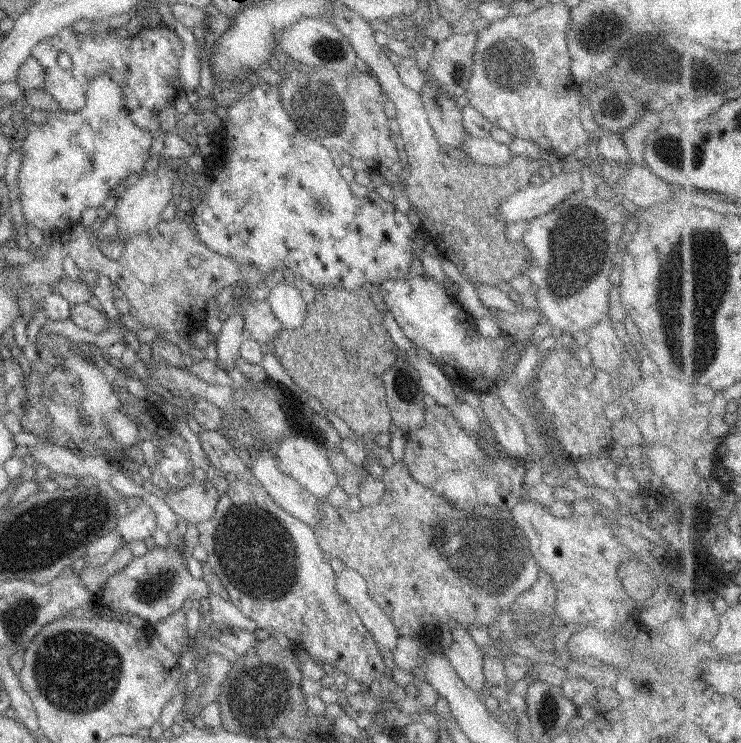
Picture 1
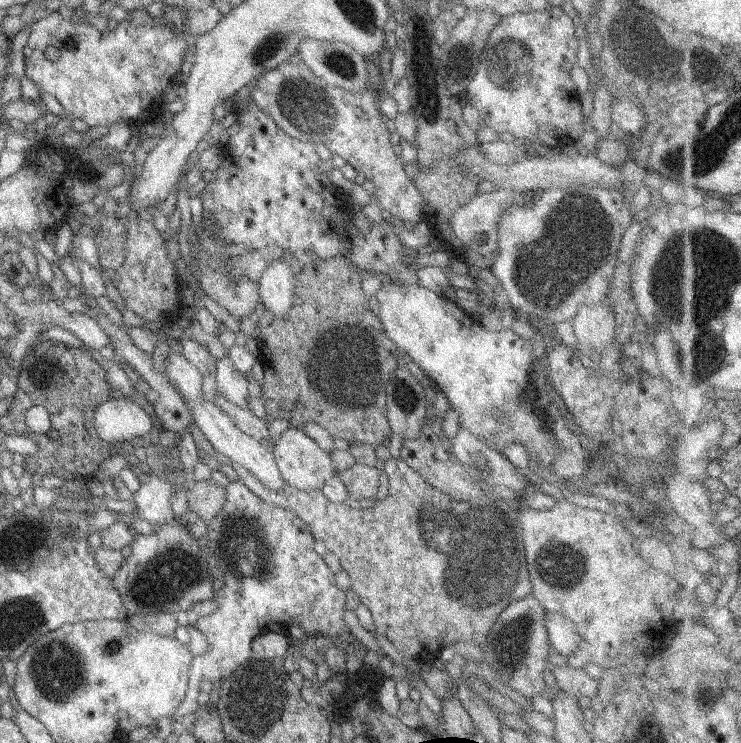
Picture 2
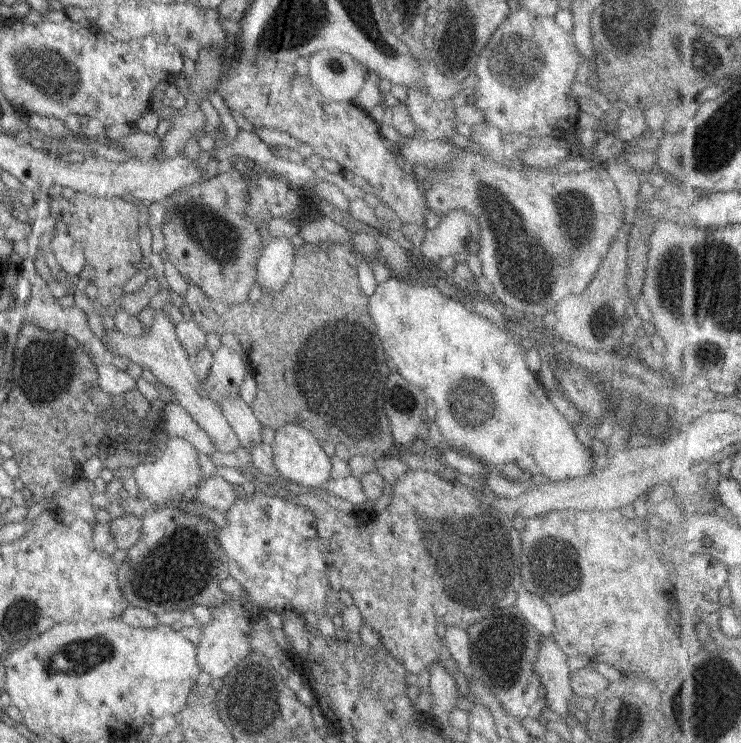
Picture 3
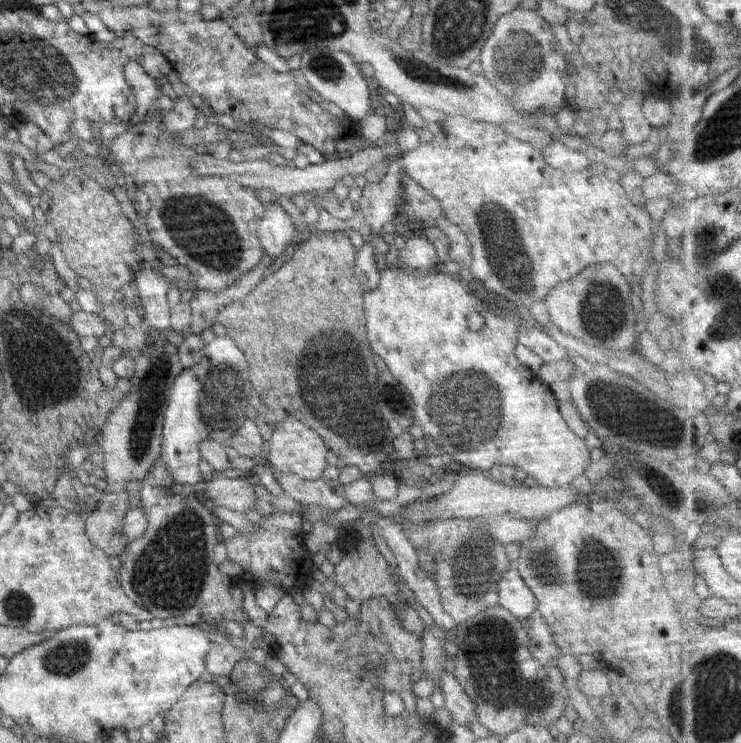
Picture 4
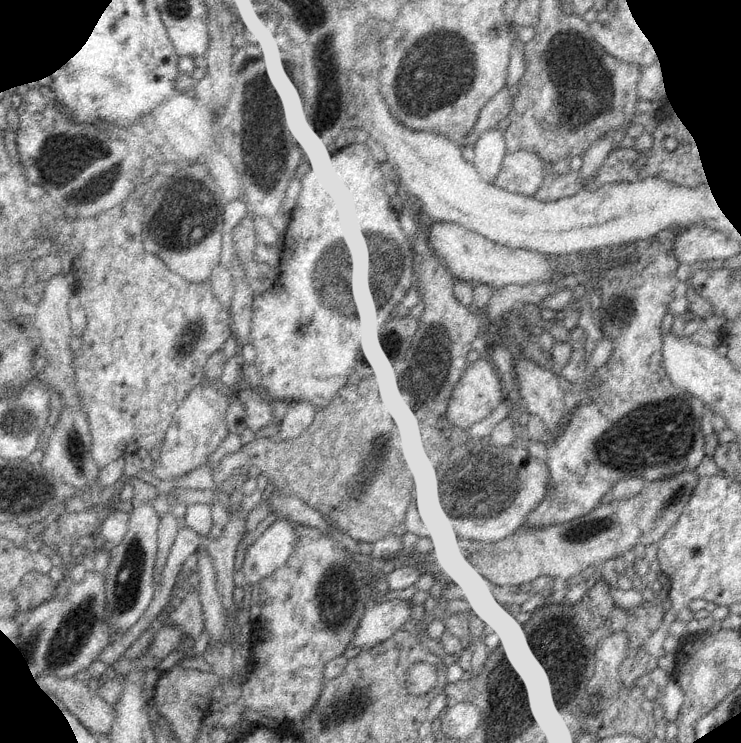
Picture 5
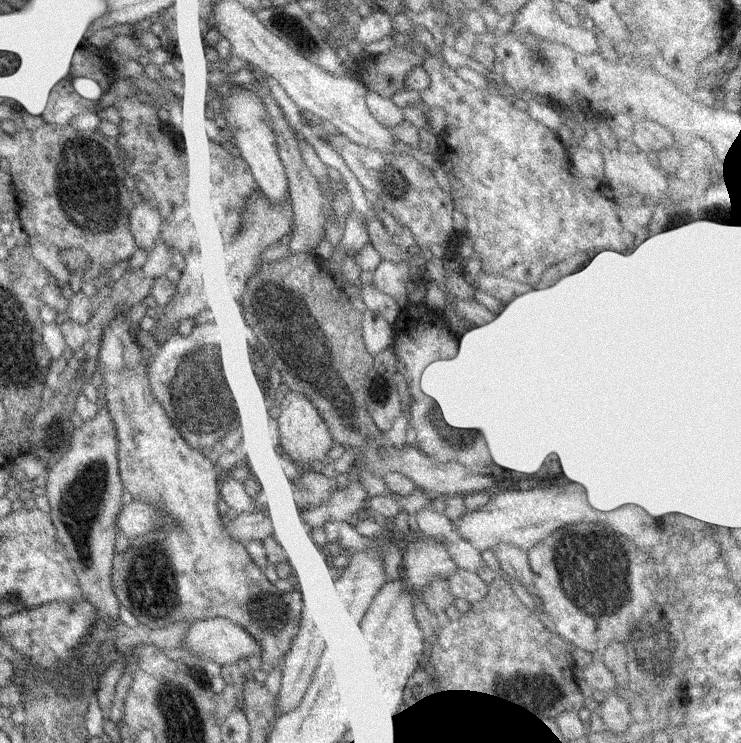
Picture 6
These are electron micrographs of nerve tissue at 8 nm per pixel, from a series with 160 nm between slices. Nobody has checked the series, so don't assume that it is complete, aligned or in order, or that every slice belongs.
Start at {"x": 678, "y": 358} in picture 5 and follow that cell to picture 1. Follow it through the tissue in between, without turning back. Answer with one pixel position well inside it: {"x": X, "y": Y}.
{"x": 92, "y": 679}

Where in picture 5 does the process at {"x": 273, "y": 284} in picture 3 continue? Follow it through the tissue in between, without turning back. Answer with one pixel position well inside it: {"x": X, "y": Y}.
{"x": 267, "y": 556}

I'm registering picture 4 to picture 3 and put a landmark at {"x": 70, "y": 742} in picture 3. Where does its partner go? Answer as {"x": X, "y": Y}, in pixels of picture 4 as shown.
{"x": 70, "y": 742}

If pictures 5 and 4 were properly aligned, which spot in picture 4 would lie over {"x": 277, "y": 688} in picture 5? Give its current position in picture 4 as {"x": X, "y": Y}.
{"x": 151, "y": 135}

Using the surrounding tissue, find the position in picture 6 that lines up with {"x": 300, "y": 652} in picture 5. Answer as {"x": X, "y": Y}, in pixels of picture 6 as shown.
{"x": 161, "y": 175}

